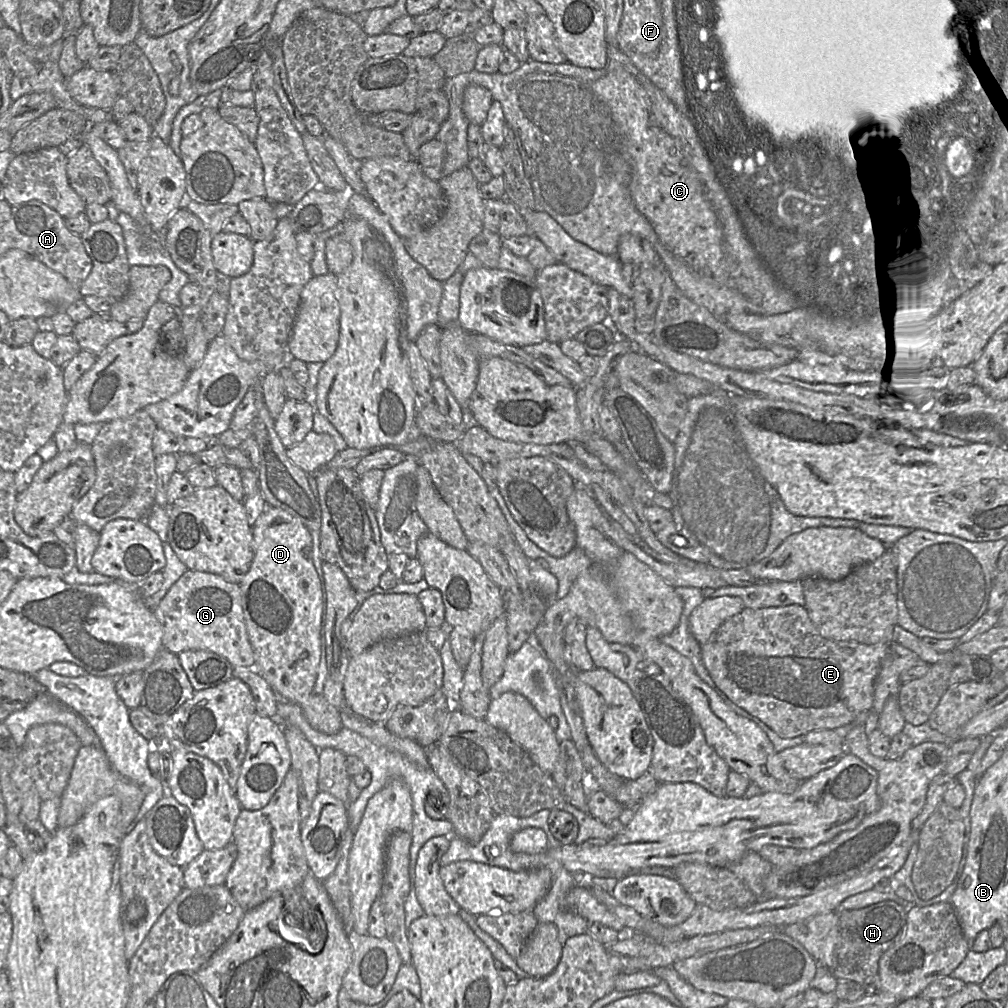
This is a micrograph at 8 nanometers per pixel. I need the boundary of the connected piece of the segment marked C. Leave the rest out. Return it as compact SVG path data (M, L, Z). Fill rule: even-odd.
M607 46L607 64L602 69L582 68L568 62L550 64L529 60L522 63L517 70L510 74L504 75L499 72L485 74L473 70L447 78L442 91L449 101L449 116L440 125L435 137L436 140L442 141L446 146L443 175L468 167L471 159L467 140L470 122L462 110L464 91L470 85L479 85L488 89L492 94L493 100L501 104L506 123L514 131L518 151L524 164L524 171L534 193L536 210L546 212L576 241L601 254L617 256L618 244L623 235L630 233L646 239L652 244L665 265L671 280L684 296L692 302L705 307L717 320L724 323L726 323L727 314L749 313L769 316L786 313L802 306L797 297L785 288L765 267L748 240L737 213L715 177L707 152L697 136L689 115L682 113L666 94L644 76L617 47Z

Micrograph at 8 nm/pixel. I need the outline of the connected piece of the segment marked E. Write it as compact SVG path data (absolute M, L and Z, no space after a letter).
M799 605L762 609L744 608L739 614L723 622L708 641L700 647L704 666L719 690L737 706L758 718L781 738L795 738L816 730L834 730L851 723L861 712L871 711L876 678L889 648L890 643L863 644L857 641L827 639L816 629L805 607Z

